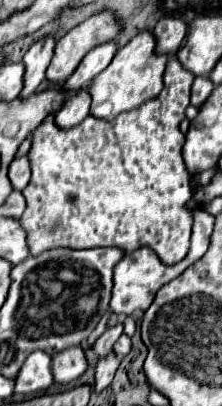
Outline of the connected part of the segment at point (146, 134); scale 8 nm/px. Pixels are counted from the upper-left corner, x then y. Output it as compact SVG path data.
M171 57L163 75L163 91L143 107L117 115L111 123L87 117L77 127L61 129L57 127L53 113L43 119L43 123L31 133L31 149L27 157L33 175L23 189L27 209L19 219L27 233L27 247L33 257L55 247L91 249L109 245L121 247L125 253L147 245L167 265L177 263L187 255L191 235L191 213L187 203L193 197L193 191L189 187L191 177L185 173L181 157L185 137L179 131L179 123L185 119L185 109L189 107L193 79L195 75L187 73L187 69Z

